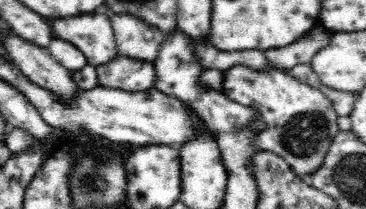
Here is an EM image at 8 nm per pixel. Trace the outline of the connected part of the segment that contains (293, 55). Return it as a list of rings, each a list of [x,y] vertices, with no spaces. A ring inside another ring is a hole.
[[[323,23],[315,25],[309,32],[282,48],[271,48],[265,52],[266,58],[280,69],[290,70],[298,64],[310,63],[313,56],[331,41],[333,32]]]

